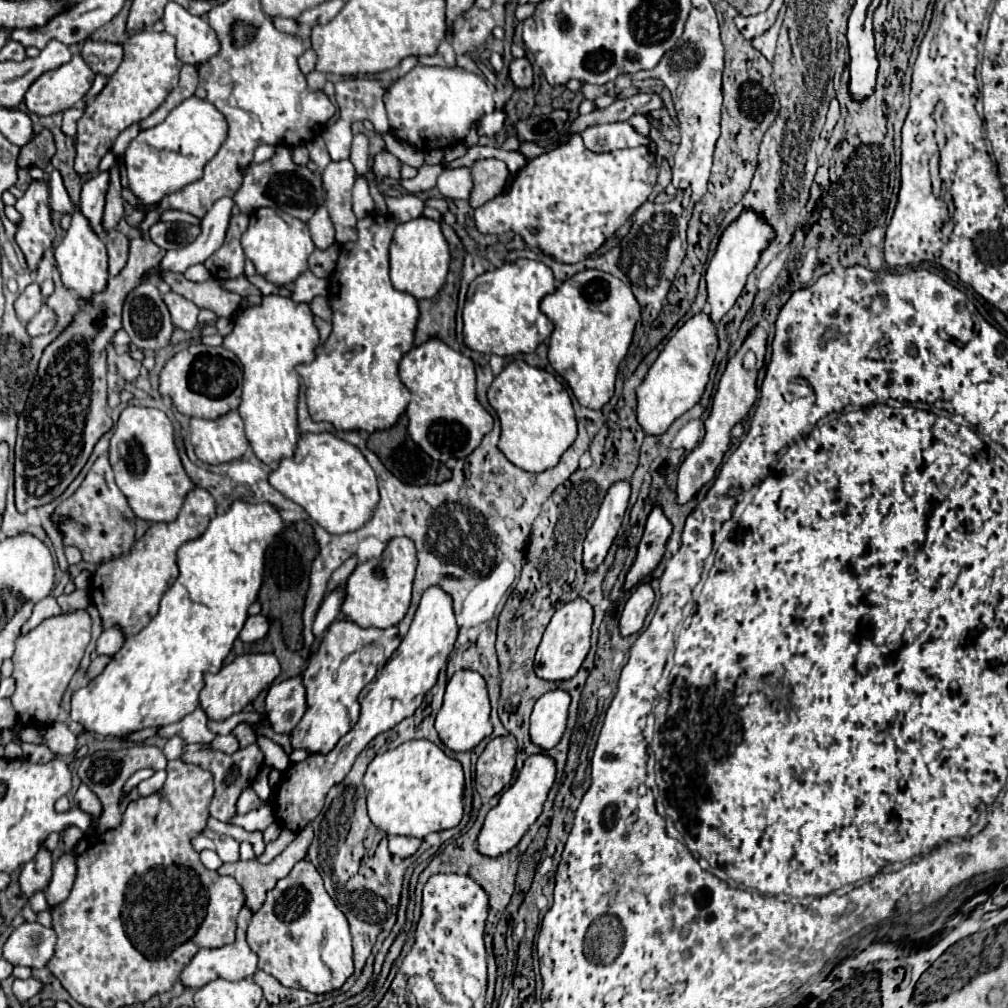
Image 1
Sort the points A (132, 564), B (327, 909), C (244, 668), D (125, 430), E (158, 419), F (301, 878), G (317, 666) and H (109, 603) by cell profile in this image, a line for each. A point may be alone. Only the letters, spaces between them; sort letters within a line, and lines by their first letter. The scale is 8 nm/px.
A H
B F
C
D E
G

